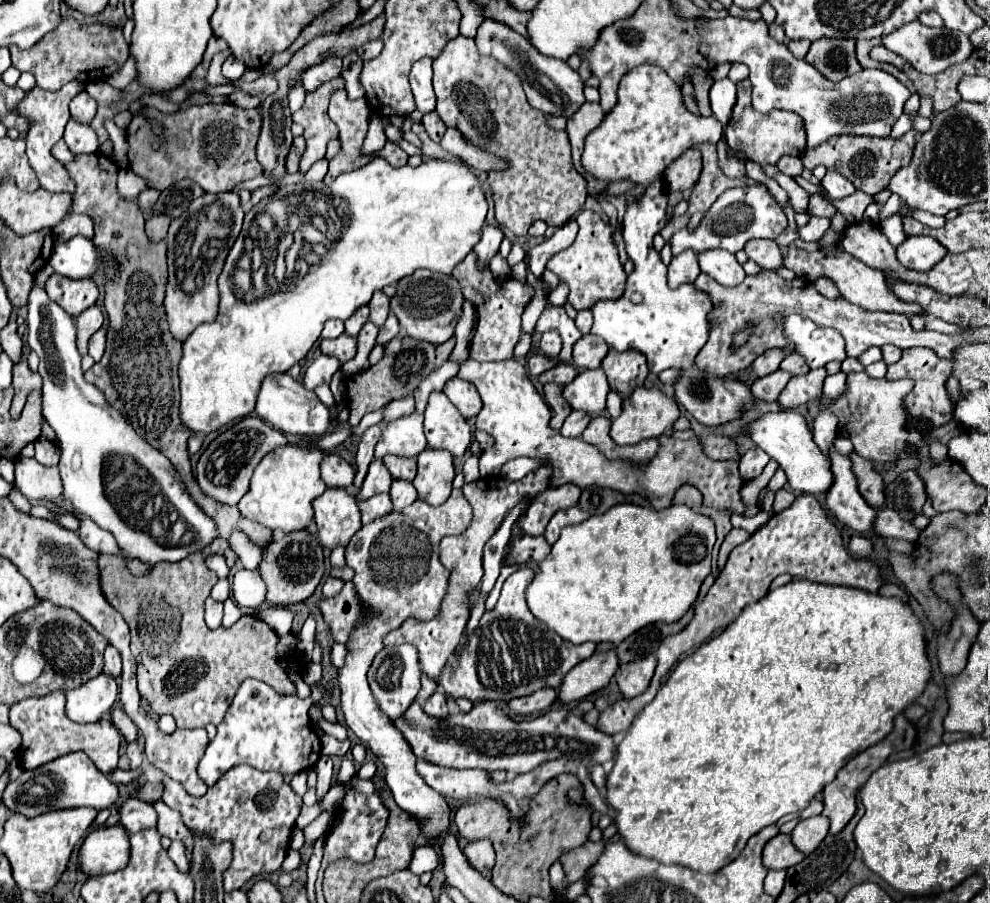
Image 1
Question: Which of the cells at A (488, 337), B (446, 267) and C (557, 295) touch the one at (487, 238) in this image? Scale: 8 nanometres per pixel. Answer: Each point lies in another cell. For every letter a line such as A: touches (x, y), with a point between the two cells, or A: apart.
A: touches (477, 260)
B: touches (479, 237)
C: apart

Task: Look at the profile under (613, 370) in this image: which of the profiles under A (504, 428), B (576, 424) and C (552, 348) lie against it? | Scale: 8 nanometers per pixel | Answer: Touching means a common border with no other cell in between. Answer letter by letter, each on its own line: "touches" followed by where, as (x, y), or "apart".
A: apart
B: apart
C: apart

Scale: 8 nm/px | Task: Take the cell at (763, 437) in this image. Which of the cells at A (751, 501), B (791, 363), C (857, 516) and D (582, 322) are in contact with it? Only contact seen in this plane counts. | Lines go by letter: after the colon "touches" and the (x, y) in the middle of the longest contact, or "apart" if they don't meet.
A: touches (776, 461)
B: apart
C: touches (832, 474)
D: apart

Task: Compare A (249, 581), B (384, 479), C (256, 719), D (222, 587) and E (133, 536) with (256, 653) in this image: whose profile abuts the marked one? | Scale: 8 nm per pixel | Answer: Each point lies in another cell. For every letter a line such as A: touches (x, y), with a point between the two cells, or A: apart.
A: touches (251, 614)
B: apart
C: touches (261, 681)
D: touches (212, 587)
E: touches (176, 561)

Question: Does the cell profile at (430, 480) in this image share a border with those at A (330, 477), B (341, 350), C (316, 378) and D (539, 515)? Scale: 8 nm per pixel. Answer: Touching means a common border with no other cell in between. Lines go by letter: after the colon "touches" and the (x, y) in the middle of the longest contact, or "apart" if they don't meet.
A: apart
B: apart
C: apart
D: apart

